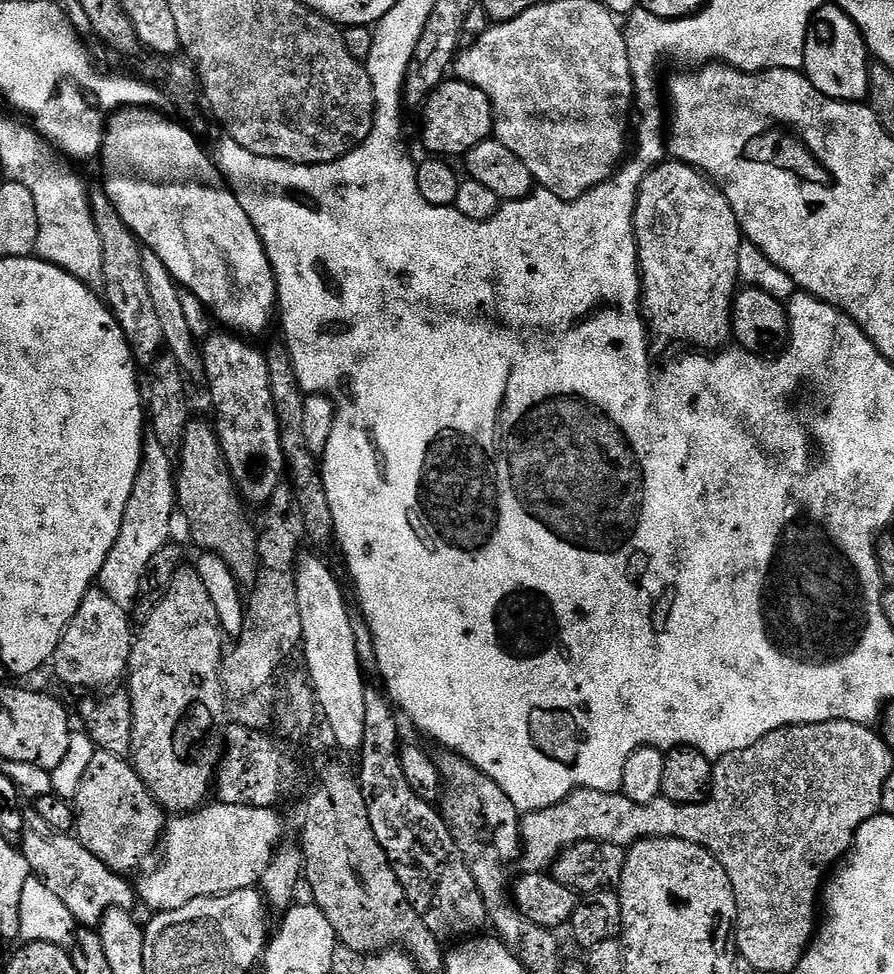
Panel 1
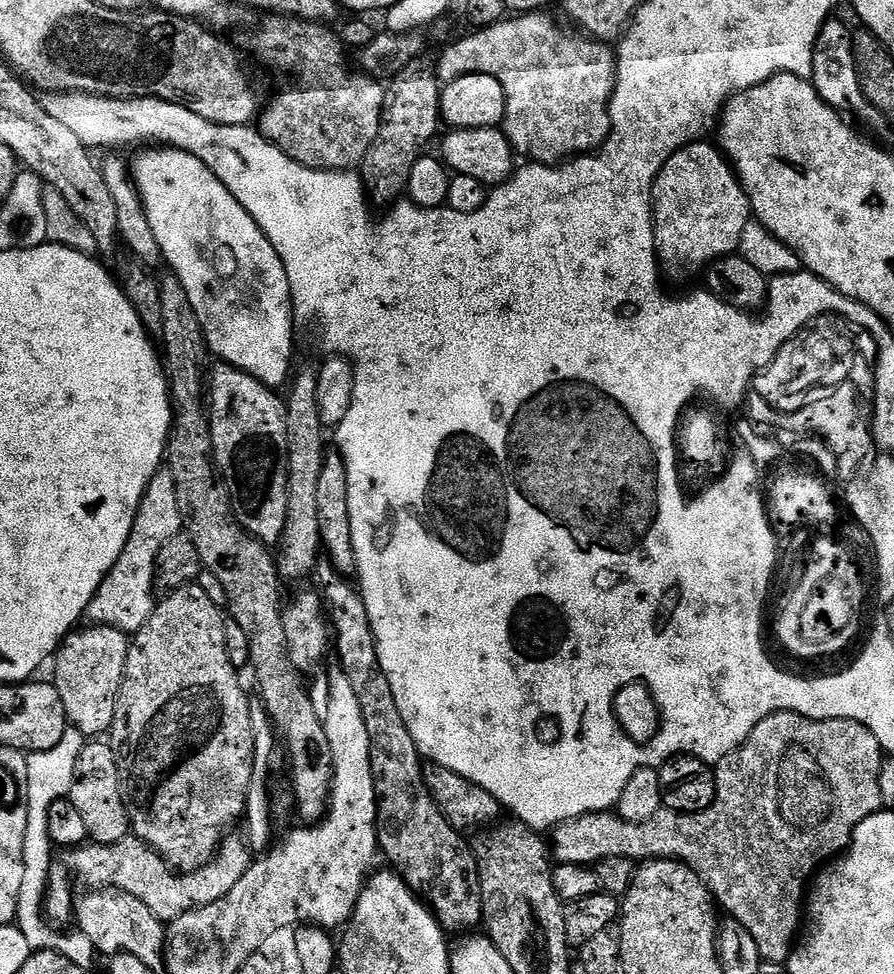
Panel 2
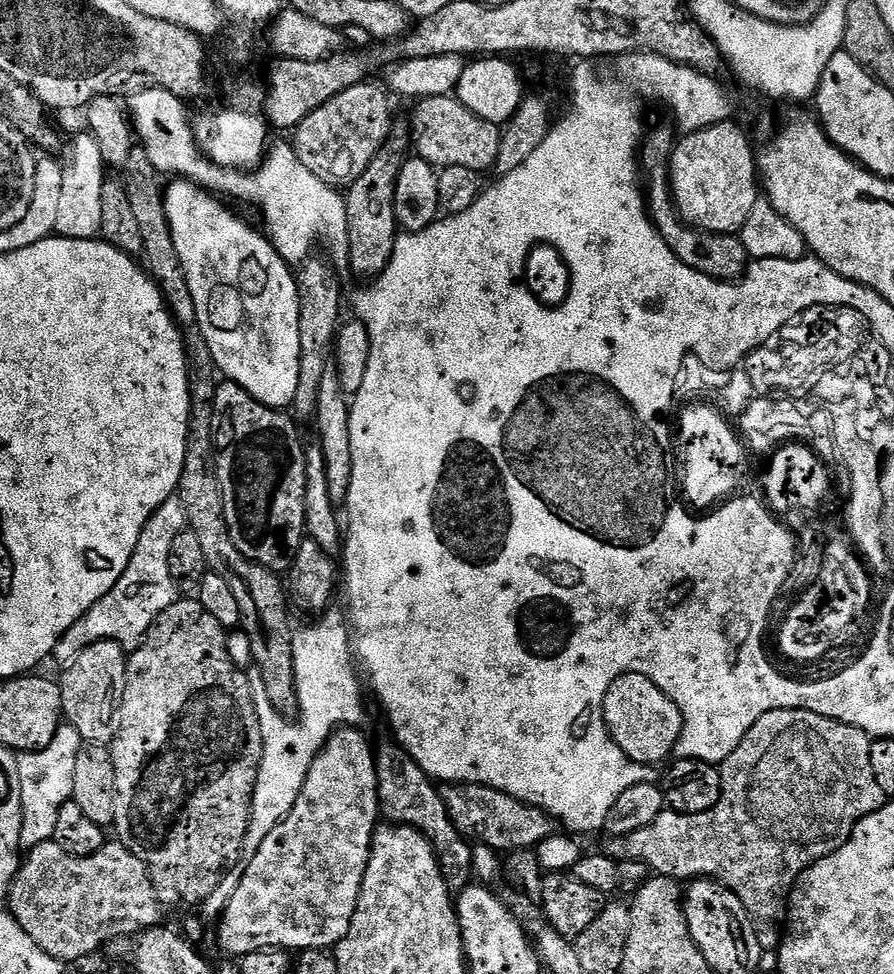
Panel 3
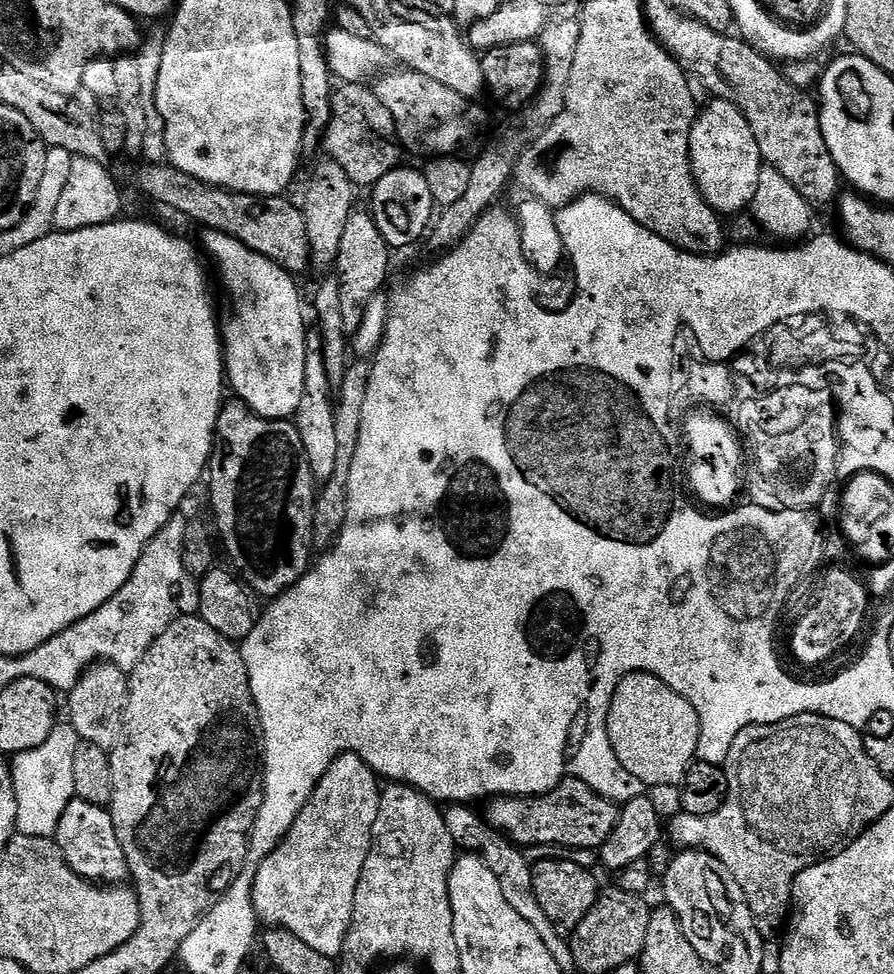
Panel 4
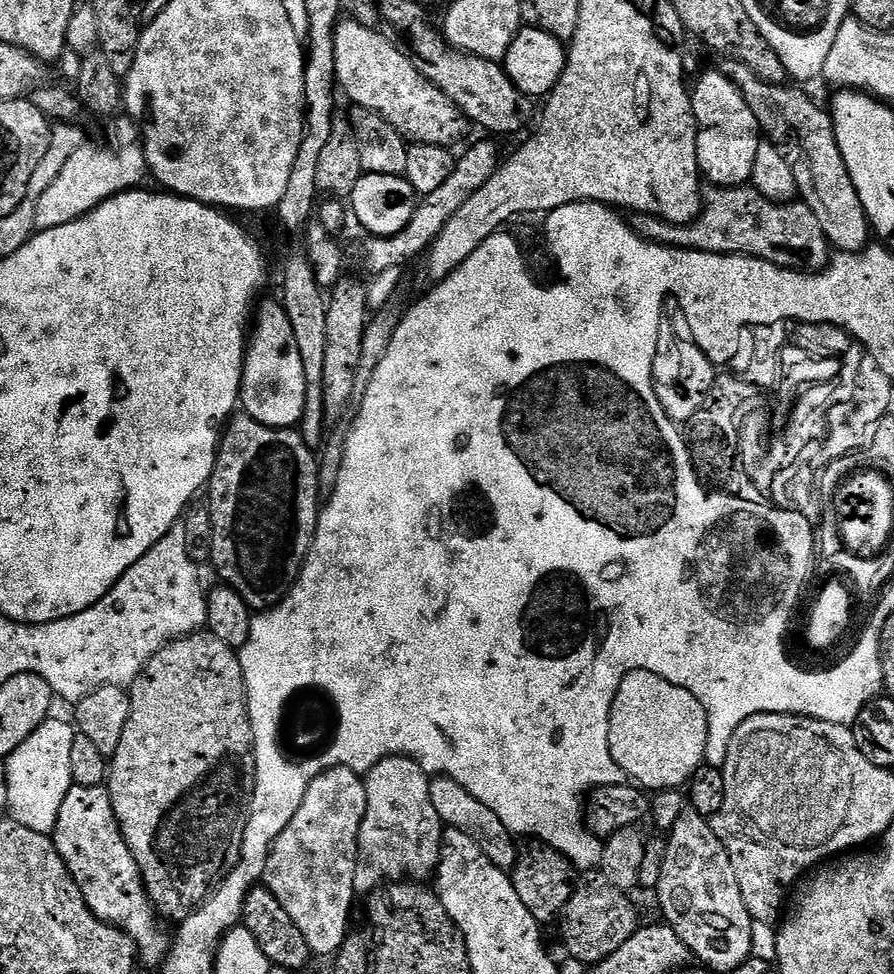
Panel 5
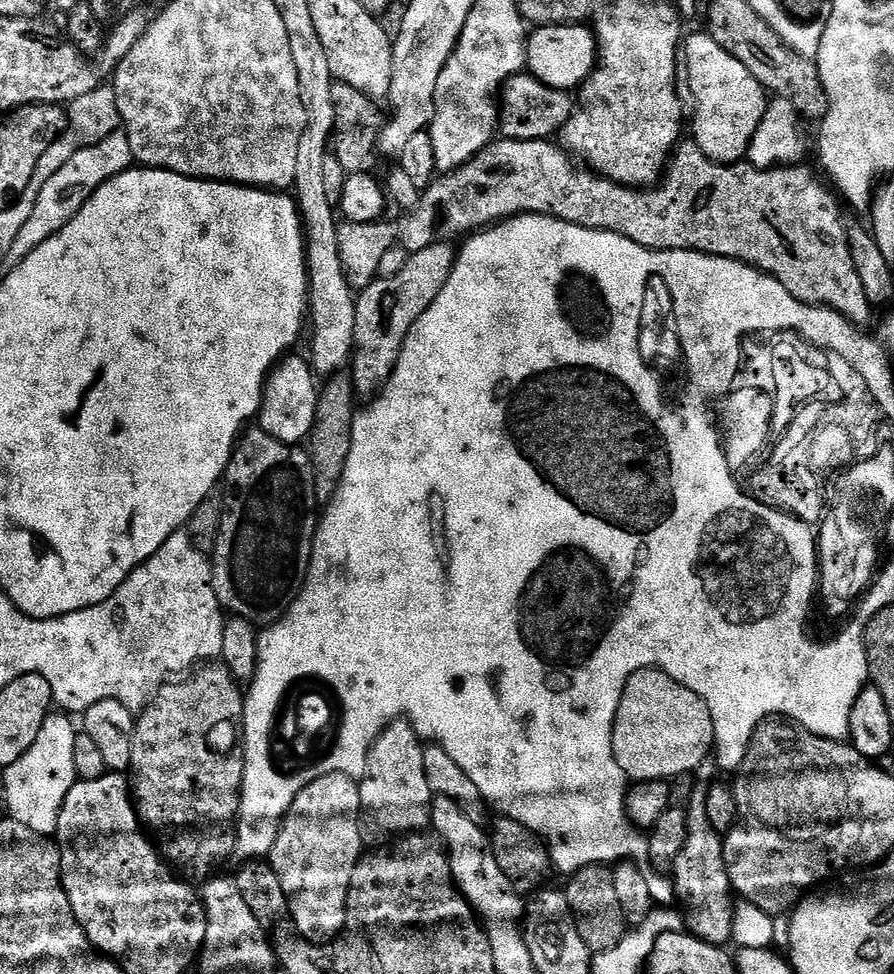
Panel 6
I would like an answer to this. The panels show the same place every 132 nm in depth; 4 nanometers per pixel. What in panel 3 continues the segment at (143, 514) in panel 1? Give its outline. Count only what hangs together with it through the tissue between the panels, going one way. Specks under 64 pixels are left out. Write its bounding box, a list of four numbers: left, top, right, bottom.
[54,495,188,666]

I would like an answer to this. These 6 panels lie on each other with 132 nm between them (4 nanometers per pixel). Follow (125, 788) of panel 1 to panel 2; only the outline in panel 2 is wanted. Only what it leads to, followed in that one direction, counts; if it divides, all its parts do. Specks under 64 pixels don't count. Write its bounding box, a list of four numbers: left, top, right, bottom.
[70,742,130,844]

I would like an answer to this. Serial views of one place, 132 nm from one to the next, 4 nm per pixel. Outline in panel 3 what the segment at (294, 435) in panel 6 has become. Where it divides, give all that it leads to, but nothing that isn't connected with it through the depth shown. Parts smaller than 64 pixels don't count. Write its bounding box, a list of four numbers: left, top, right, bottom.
[164,178,300,410]

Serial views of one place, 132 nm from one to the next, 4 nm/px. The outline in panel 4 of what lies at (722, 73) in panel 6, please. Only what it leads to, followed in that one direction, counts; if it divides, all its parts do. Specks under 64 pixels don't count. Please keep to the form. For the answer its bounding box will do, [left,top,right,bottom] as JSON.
[690,98,762,214]

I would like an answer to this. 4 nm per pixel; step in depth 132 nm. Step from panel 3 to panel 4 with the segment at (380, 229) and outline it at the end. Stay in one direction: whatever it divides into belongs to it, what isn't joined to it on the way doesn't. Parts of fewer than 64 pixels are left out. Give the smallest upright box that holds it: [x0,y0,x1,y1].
[334,210,388,334]

